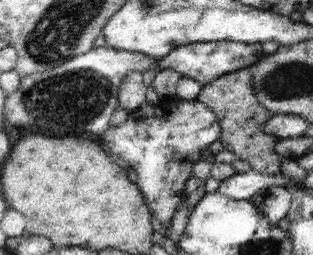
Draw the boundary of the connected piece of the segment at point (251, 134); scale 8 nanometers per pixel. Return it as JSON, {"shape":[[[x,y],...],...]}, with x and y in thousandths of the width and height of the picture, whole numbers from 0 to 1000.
{"shape":[[[812,255],[658,318],[623,392],[668,412],[693,447],[706,506],[700,580],[735,588],[741,604],[754,604],[760,627],[792,635],[812,675],[895,682],[895,643],[939,620],[888,608],[875,580],[895,545],[843,514],[847,490],[875,451],[866,451],[837,404],[815,400],[799,322],[805,271]]]}

